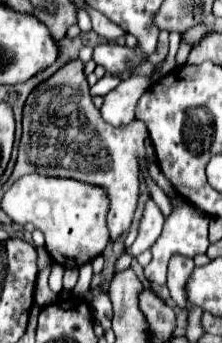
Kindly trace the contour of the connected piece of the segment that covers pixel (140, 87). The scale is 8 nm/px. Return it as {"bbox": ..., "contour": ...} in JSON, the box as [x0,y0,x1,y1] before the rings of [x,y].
{"bbox":[101,74,149,126],"contour":[[[137,74],[125,78],[115,90],[105,96],[105,102],[101,106],[103,120],[109,120],[111,126],[125,126],[135,120],[135,106],[149,86],[149,78]]]}

